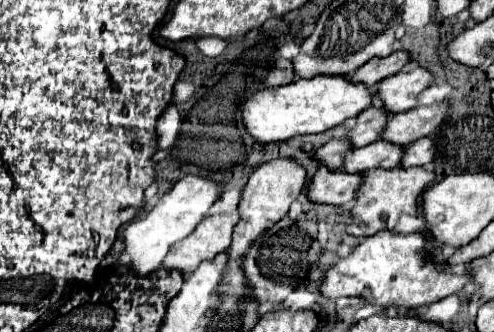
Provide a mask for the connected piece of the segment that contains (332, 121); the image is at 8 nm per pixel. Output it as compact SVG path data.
M326 77L302 79L284 87L262 89L250 95L242 105L242 125L246 133L260 145L288 141L296 135L312 135L332 129L350 117L356 117L362 109L370 107L374 93L362 83L350 83L348 77Z

